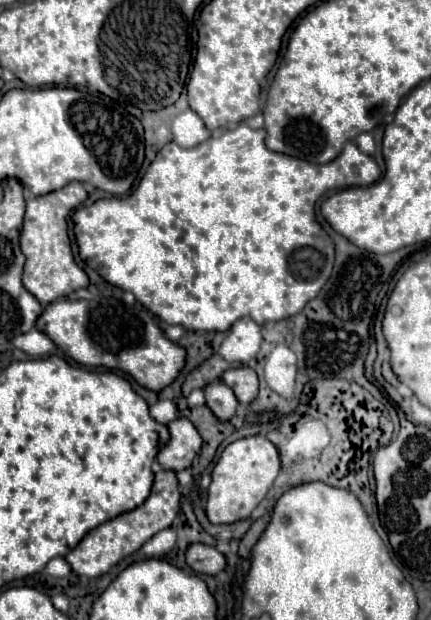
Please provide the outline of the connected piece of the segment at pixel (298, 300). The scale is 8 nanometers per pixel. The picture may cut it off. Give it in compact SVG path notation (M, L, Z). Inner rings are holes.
M238 125L236 129L224 131L220 137L208 137L206 141L202 141L200 145L196 145L192 149L178 147L174 141L166 143L158 151L156 159L150 163L148 171L144 173L138 187L130 195L100 199L100 201L92 203L90 207L82 207L80 211L76 211L72 215L76 243L80 237L78 249L82 253L82 261L88 267L96 269L98 275L102 279L106 279L108 283L112 283L124 291L134 293L134 297L148 311L152 311L156 317L160 317L164 323L182 325L186 331L226 331L236 319L242 319L242 317L250 317L258 325L262 325L266 321L280 321L280 319L286 319L290 315L296 315L296 311L302 311L304 305L318 295L320 287L324 287L324 283L328 281L328 275L332 271L332 263L334 263L334 243L314 217L316 201L324 193L334 191L334 189L372 185L374 181L378 181L380 169L378 169L376 161L370 155L362 153L352 141L348 141L344 145L342 153L334 161L324 163L324 165L314 165L314 163L308 163L304 159L296 159L296 157L290 157L284 153L270 151L264 145L264 139L266 139L264 129L250 129L248 125Z

